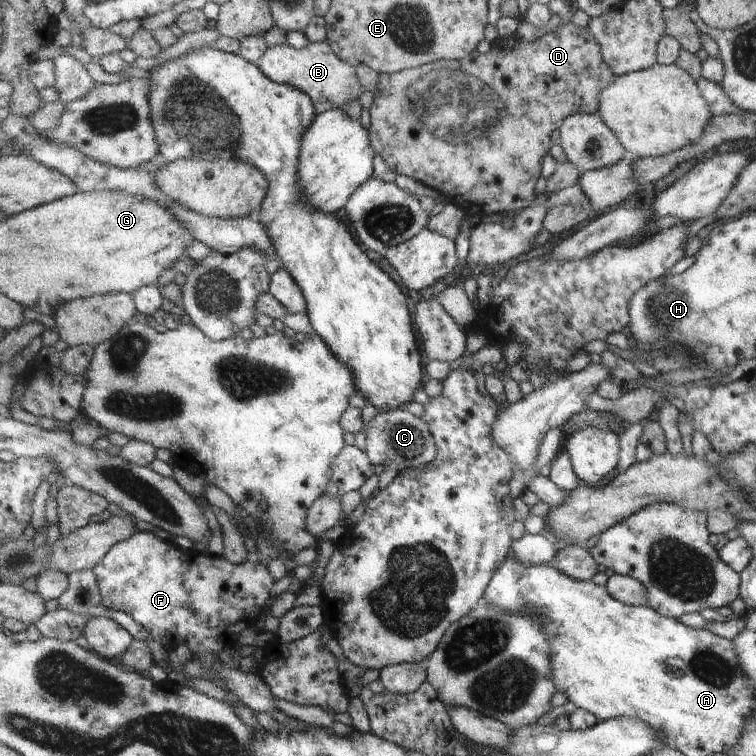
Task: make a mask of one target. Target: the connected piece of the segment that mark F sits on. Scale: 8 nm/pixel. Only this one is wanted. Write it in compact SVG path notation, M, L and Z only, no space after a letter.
M139 531L129 540L113 546L94 569L94 574L105 608L120 610L132 616L145 630L149 630L151 638L160 642L165 650L171 651L185 644L193 655L199 656L203 652L219 654L223 650L234 649L238 645L239 634L253 626L263 614L265 604L272 602L271 588L276 582L259 557L232 564L222 555L205 556L197 554L195 550L186 551L146 531Z

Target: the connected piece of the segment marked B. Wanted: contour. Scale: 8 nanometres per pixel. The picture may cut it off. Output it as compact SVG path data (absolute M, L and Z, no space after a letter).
M326 41L310 43L306 48L295 49L287 45L268 48L267 52L259 62L259 68L271 80L279 84L287 84L308 94L313 102L330 102L333 109L339 109L349 100L358 100L363 94L365 88L359 76L355 65L350 65L342 58L337 57L331 46Z

